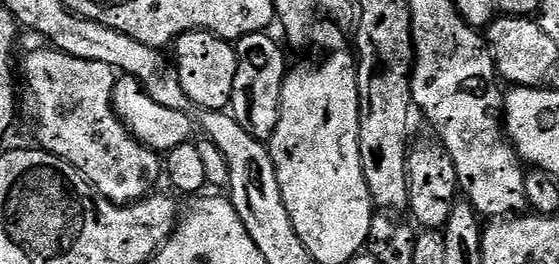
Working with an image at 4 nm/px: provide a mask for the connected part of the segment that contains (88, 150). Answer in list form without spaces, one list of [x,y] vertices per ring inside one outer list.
[[[56,49],[33,51],[25,59],[25,87],[23,83],[23,111],[37,126],[40,150],[50,151],[65,159],[94,187],[104,199],[118,205],[139,203],[154,194],[157,178],[163,175],[163,159],[158,152],[145,147],[130,135],[130,131],[113,111],[112,93],[119,75],[103,61],[83,61]]]

